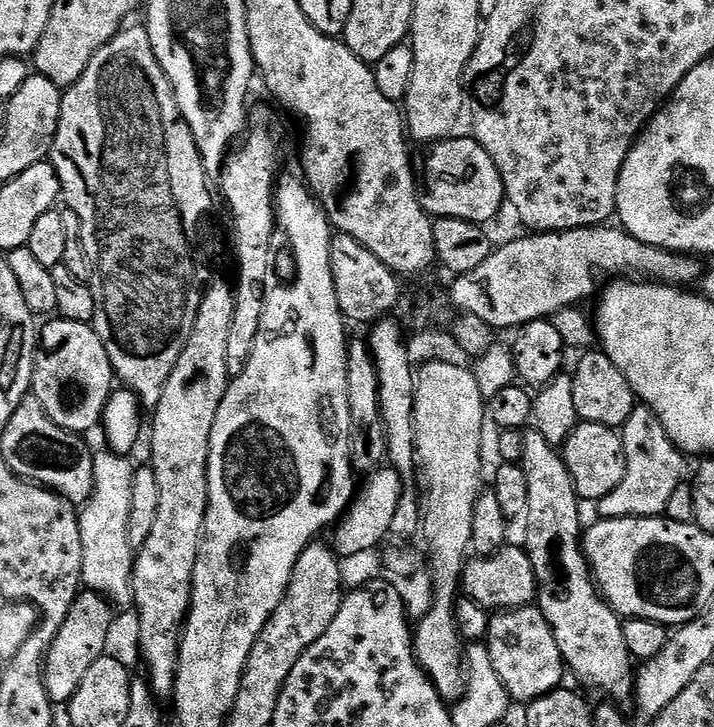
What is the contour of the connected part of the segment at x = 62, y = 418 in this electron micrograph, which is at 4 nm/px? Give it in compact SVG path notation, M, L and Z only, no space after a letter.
M55 318L38 332L36 365L32 371L31 395L42 402L42 410L58 427L85 434L99 425L112 396L114 361L106 354L106 340L92 324Z

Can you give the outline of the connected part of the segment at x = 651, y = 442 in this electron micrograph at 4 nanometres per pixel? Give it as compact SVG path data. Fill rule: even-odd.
M637 406L630 414L630 418L625 422L622 429L622 443L624 446L624 456L632 456L632 472L624 469L624 480L614 489L616 496L609 494L616 504L612 508L620 508L620 512L651 512L653 516L663 517L668 508L668 503L676 496L676 491L680 488L680 479L684 476L685 453L674 446L674 442L666 434L662 422L649 410L643 406Z

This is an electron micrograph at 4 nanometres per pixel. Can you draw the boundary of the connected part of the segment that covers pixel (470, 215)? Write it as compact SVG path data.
M457 135L455 138L449 138L447 140L437 140L435 144L431 145L427 149L428 157L424 160L424 176L422 172L422 179L418 184L418 195L424 205L425 212L433 218L458 218L459 220L465 220L471 224L479 224L481 226L487 225L487 220L492 220L500 212L500 207L506 204L506 193L504 190L504 183L502 178L498 174L498 166L494 166L494 158L490 158L488 148L485 145L480 145L478 141L471 140L468 136Z

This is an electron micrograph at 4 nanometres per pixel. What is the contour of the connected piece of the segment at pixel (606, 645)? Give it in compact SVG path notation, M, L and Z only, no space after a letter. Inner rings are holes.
M535 428L523 433L523 458L521 468L529 487L529 503L524 515L526 542L524 549L534 566L537 583L537 603L540 612L551 626L559 652L567 669L588 688L602 692L604 697L618 704L633 699L635 693L634 659L628 648L629 639L624 634L623 621L607 603L592 578L588 559L583 549L583 527L580 528L580 499L573 486L572 476L561 453Z

